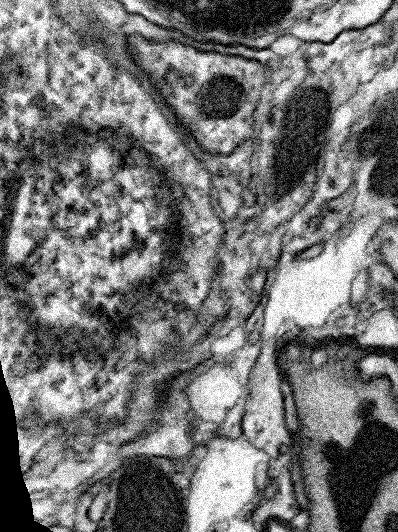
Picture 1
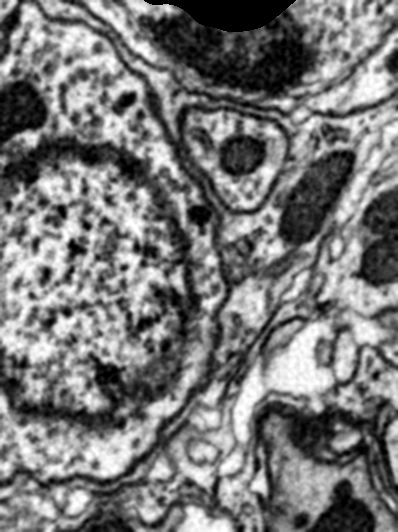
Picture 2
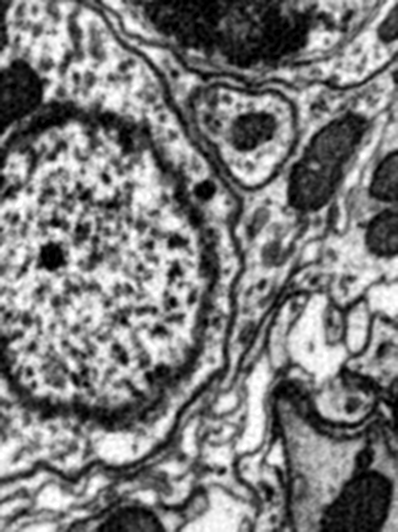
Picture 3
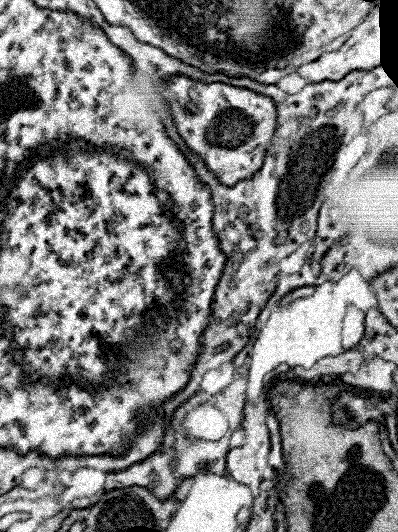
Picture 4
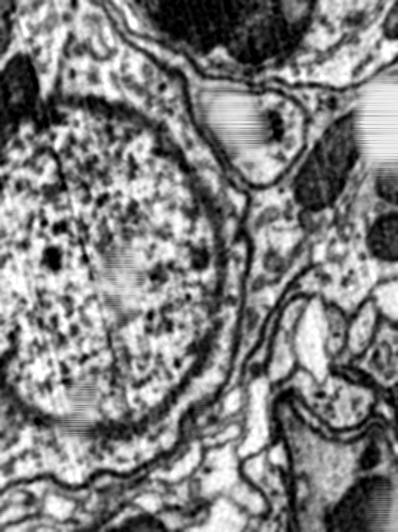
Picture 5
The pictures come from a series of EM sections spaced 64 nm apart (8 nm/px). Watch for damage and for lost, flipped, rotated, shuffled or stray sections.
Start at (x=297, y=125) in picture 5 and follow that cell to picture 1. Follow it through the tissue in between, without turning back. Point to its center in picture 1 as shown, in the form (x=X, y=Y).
(x=216, y=95)

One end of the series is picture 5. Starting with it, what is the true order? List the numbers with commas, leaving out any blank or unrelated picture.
5, 3, 2, 4, 1

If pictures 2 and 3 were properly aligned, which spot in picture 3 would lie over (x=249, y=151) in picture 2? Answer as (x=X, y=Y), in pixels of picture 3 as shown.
(x=248, y=125)

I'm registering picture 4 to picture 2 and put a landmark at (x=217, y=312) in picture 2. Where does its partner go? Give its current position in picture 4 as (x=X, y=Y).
(x=224, y=287)

